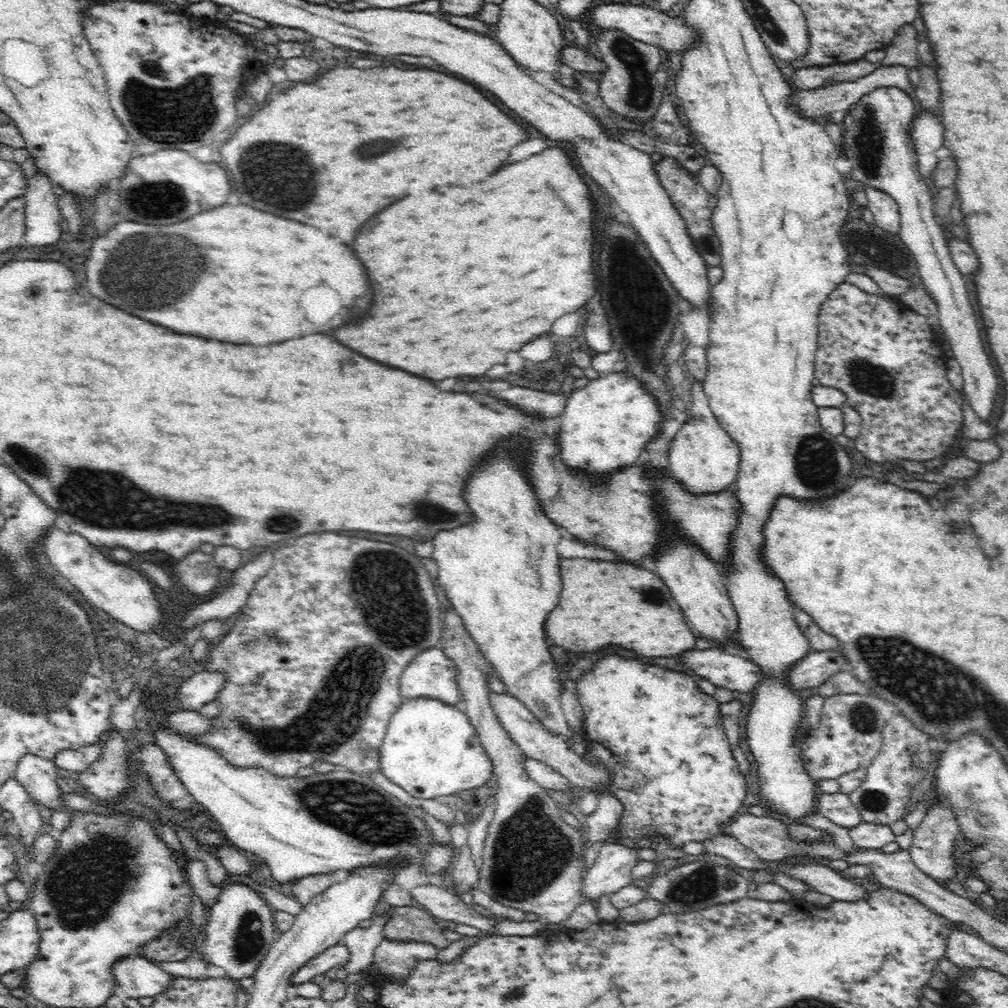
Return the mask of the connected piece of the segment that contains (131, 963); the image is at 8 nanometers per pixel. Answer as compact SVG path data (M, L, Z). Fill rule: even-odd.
M124 957L113 966L118 993L126 999L156 997L171 986L172 975L144 957Z

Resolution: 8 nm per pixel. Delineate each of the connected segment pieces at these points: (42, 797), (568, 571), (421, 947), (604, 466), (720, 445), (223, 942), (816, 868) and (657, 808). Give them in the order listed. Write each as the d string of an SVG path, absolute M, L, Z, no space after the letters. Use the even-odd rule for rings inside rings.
M26 755L18 763L15 778L32 796L34 802L44 809L70 812L72 818L77 811L65 805L66 793L58 785L57 779L63 772L52 761L34 755Z
M564 558L559 564L562 566L560 572L564 592L558 598L556 610L551 610L545 620L545 634L548 634L548 638L556 646L562 646L572 652L597 652L604 646L620 644L622 648L652 658L680 658L684 653L696 650L698 634L688 627L683 610L674 598L670 598L670 590L662 586L662 580L656 574L630 564L618 564L616 561Z
M386 938L375 950L376 970L384 976L392 976L396 982L402 982L410 968L416 966L418 960L434 960L438 958L436 947L428 943L416 941L390 941Z
M608 373L597 380L590 380L588 386L582 390L574 390L563 408L560 418L560 448L562 448L562 460L566 466L582 470L592 476L604 476L612 474L618 468L634 466L638 454L646 448L646 444L660 432L663 418L655 402L654 394L646 390L640 379L634 375Z
M698 383L692 388L692 406L689 417L684 422L680 432L676 434L674 442L669 445L668 466L669 474L678 478L685 490L704 494L704 492L720 492L736 482L738 466L740 466L740 447L719 425L719 421L710 410L706 410L706 402L702 402L702 390L698 390Z
M230 883L229 886L221 888L216 904L212 905L212 916L204 928L206 940L200 944L200 950L204 958L220 968L226 970L226 974L233 980L240 980L242 977L252 977L259 967L259 962L265 957L270 946L275 942L276 930L272 926L273 916L267 906L267 902L262 900L259 892L236 892L236 885Z
M778 863L773 866L774 872L784 873L791 879L805 883L810 890L818 891L822 895L830 896L835 901L856 902L867 896L867 891L841 876L828 865L816 863L801 863L786 865Z
M606 656L596 662L590 670L580 674L576 686L576 695L581 702L584 715L584 739L587 743L588 763L594 767L602 767L608 771L608 782L602 788L594 788L592 792L597 800L602 795L610 794L620 800L624 810L622 818L617 827L618 843L623 839L631 839L639 842L643 839L653 840L655 838L668 839L673 848L681 849L687 842L701 842L715 839L720 835L730 835L725 832L725 828L740 814L747 810L745 801L748 799L746 778L742 776L742 770L739 766L735 753L733 752L732 742L726 736L725 726L721 719L721 704L718 699L705 692L697 686L694 674L681 673L666 668L660 668L650 664L644 664L634 658L624 656Z

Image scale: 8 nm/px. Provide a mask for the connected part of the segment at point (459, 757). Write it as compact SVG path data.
M431 698L406 700L394 712L380 747L380 764L388 780L422 799L460 796L464 790L475 790L497 779L495 766L460 705Z

